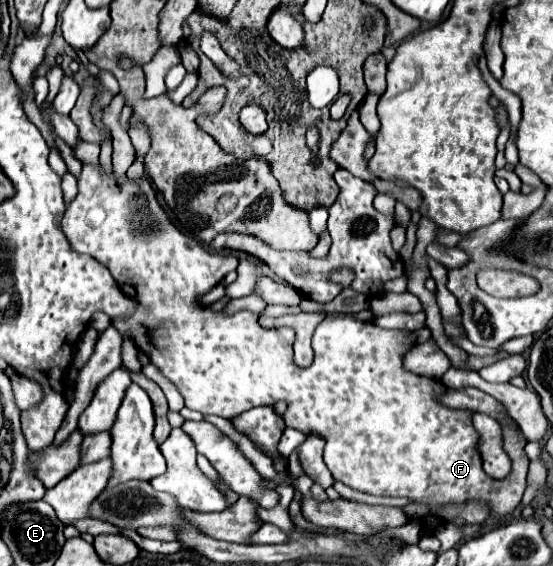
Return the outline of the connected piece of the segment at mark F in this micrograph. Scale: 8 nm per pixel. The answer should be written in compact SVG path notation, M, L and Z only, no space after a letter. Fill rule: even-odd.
M86 165L82 169L82 175L78 177L78 195L76 199L68 205L66 213L64 213L64 219L62 219L62 231L64 235L68 237L68 241L72 243L72 249L78 251L78 253L88 253L92 255L94 259L98 259L102 265L106 265L112 273L112 277L116 279L118 287L122 289L122 293L130 299L134 299L138 303L138 309L136 313L130 317L130 319L114 319L112 323L118 327L118 331L124 335L124 337L130 337L138 349L142 349L150 361L180 389L182 397L186 399L186 407L188 409L194 409L194 411L200 411L202 415L220 415L220 417L226 417L226 419L232 419L252 407L260 407L260 405L268 405L268 403L276 403L276 401L286 401L288 403L288 409L284 413L284 423L286 427L292 427L292 429L298 429L302 431L304 435L316 435L316 437L322 437L326 441L326 467L330 469L332 477L336 481L342 481L344 485L356 489L356 491L362 491L362 493L372 493L372 495L392 495L392 497L410 497L418 503L428 503L428 505L448 505L448 503L462 503L466 499L484 499L492 505L492 515L508 515L512 513L518 505L520 505L520 499L522 499L522 493L524 493L524 487L526 487L526 473L528 473L528 459L524 455L524 445L526 445L526 439L524 435L520 433L520 429L514 425L514 423L502 423L503 433L503 448L512 459L512 473L508 475L508 479L502 479L502 481L496 481L492 477L488 477L482 469L482 459L480 459L480 453L478 453L478 433L476 429L472 427L472 415L474 411L468 411L468 409L450 409L446 405L442 405L438 399L440 395L446 393L446 385L440 383L438 379L432 379L432 377L424 377L424 375L416 375L416 373L410 373L410 371L404 371L404 355L412 349L410 341L408 341L408 335L410 331L396 331L396 329L382 329L378 327L374 321L366 323L366 321L360 321L356 319L354 315L328 315L326 321L320 323L312 337L312 348L314 351L314 363L306 369L300 369L296 367L294 363L294 353L292 353L292 341L290 339L284 339L282 335L282 329L262 329L256 321L256 313L250 313L250 311L240 311L236 315L222 315L222 313L214 313L210 311L208 307L202 307L198 301L198 297L206 295L214 285L218 285L230 271L236 269L236 257L232 255L220 255L220 253L212 253L208 251L206 247L202 247L196 239L180 233L168 219L166 211L160 207L158 199L156 199L156 191L154 187L150 185L148 179L140 181L140 183L132 183L130 179L118 187L116 185L116 179L114 175L102 175L100 167L92 167L92 165ZM150 295L154 297L162 297L162 299L168 299L168 303L150 303Z

